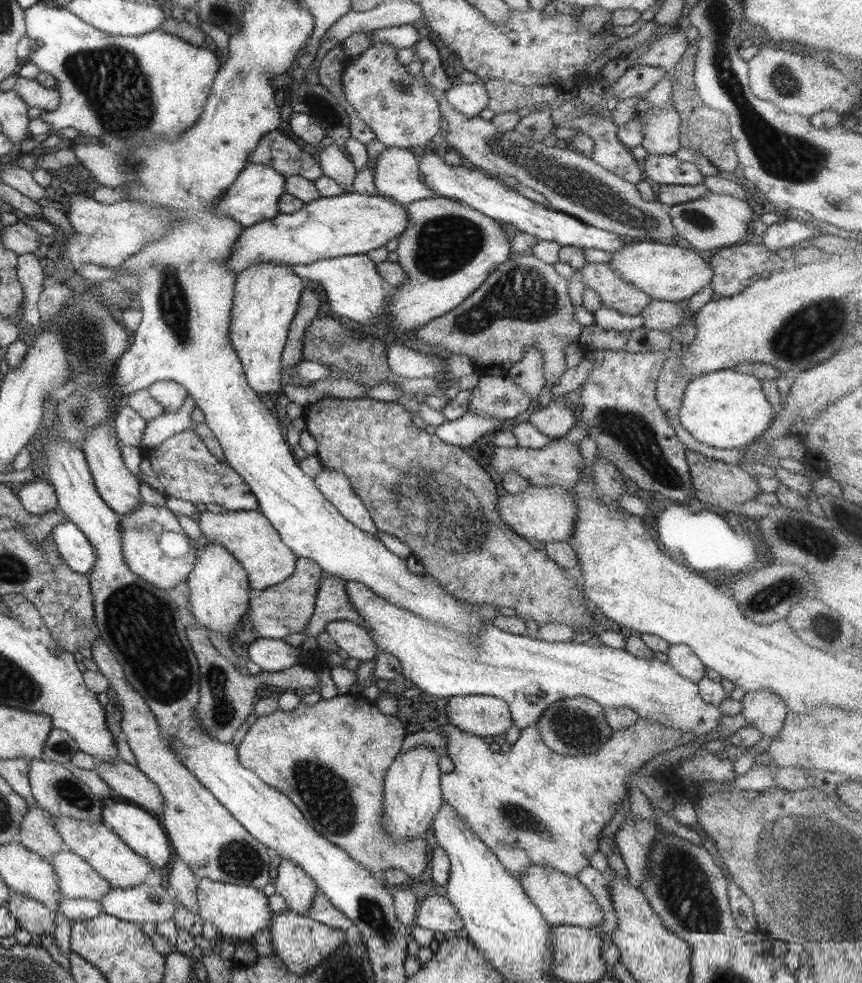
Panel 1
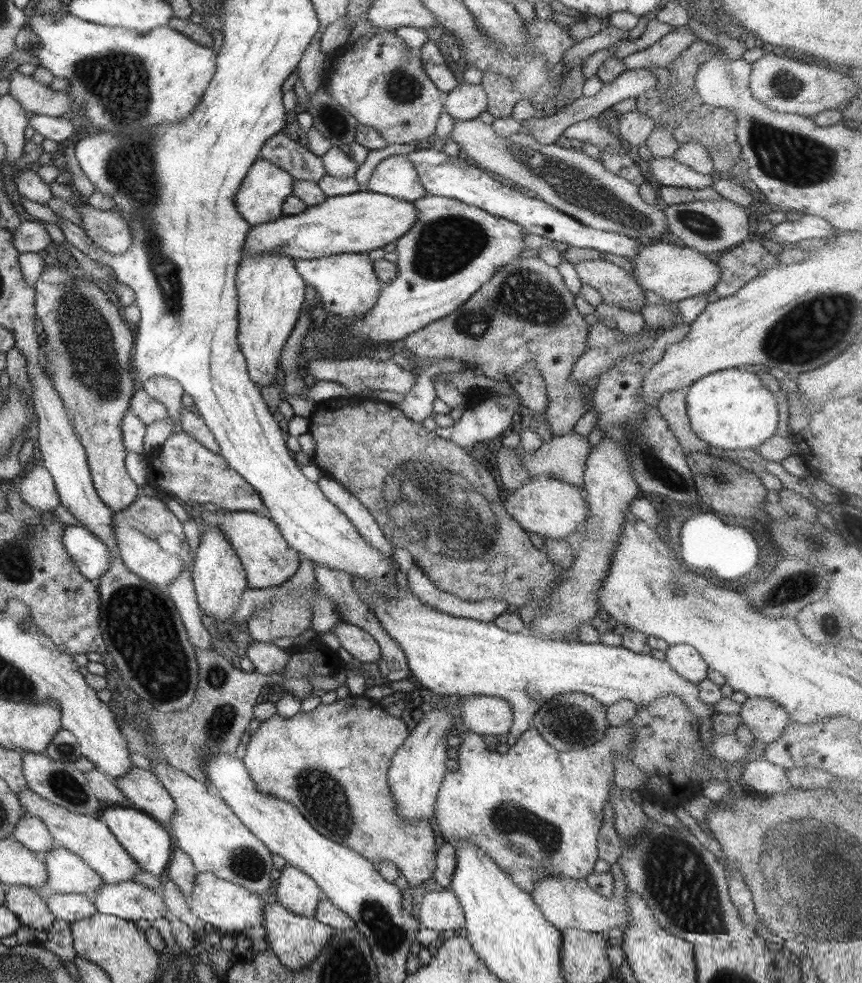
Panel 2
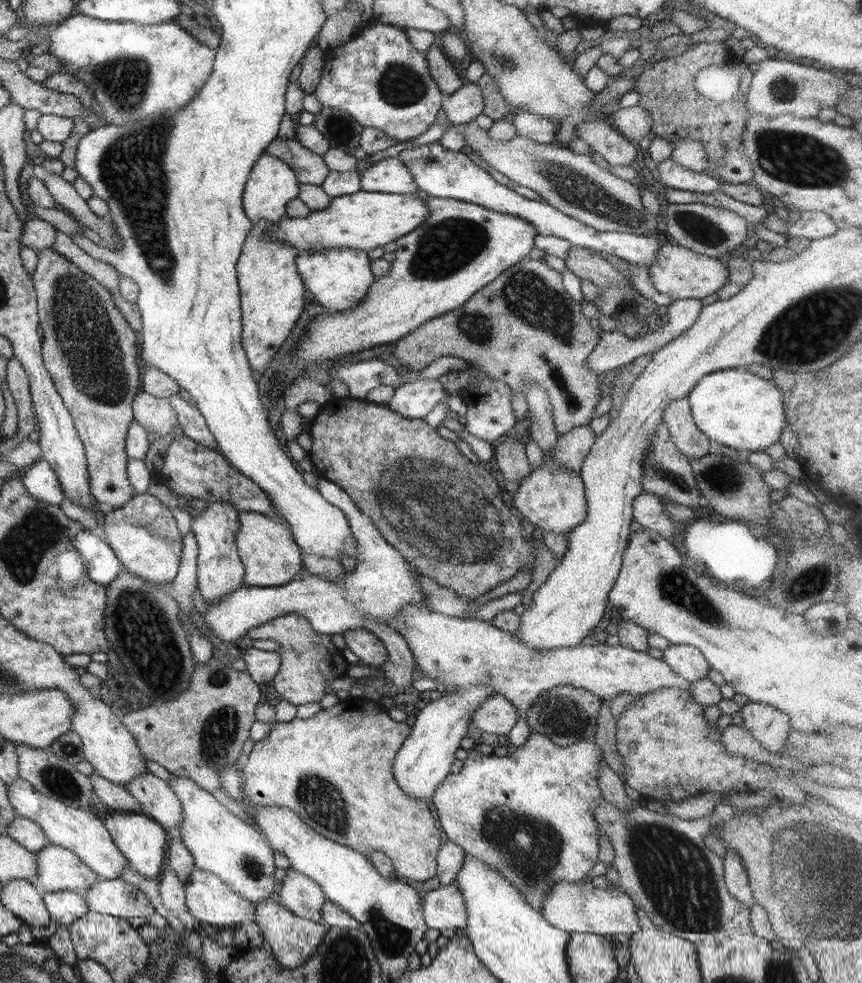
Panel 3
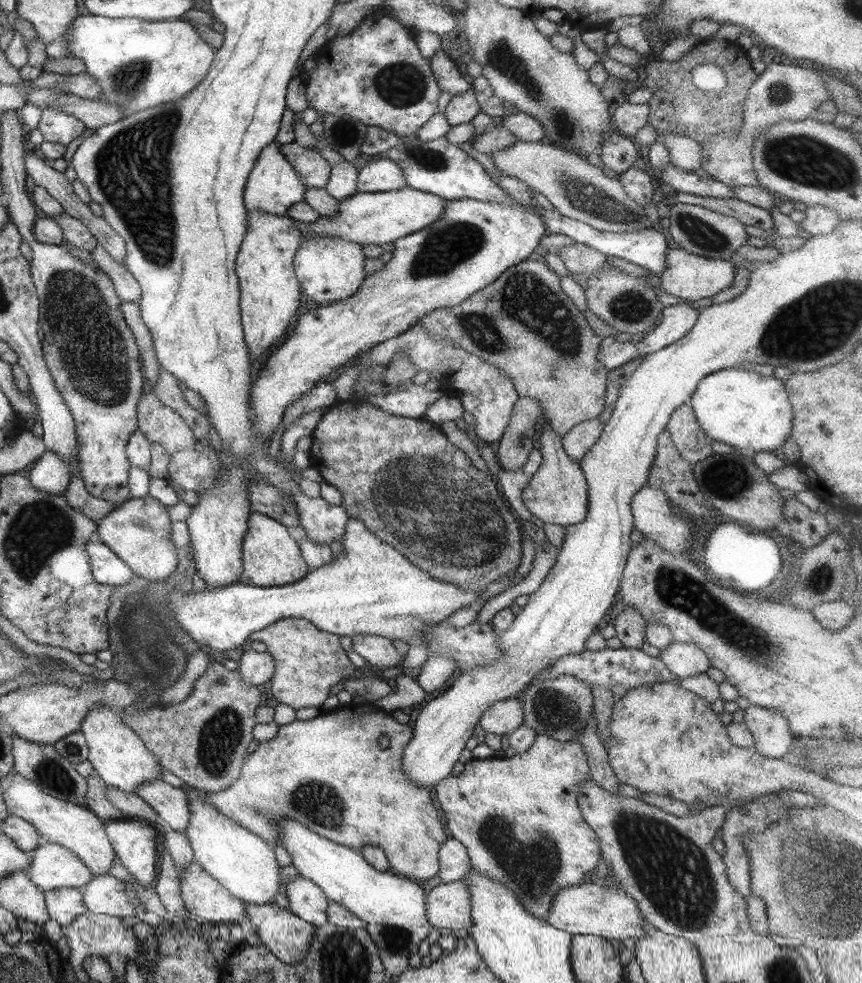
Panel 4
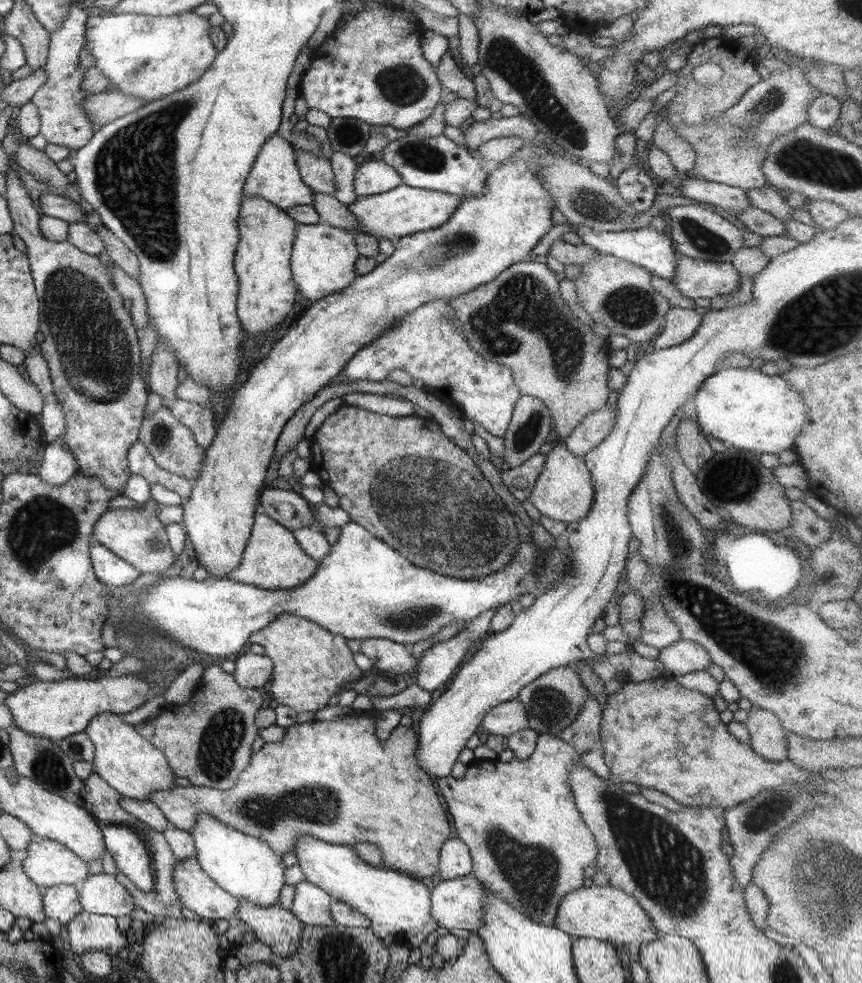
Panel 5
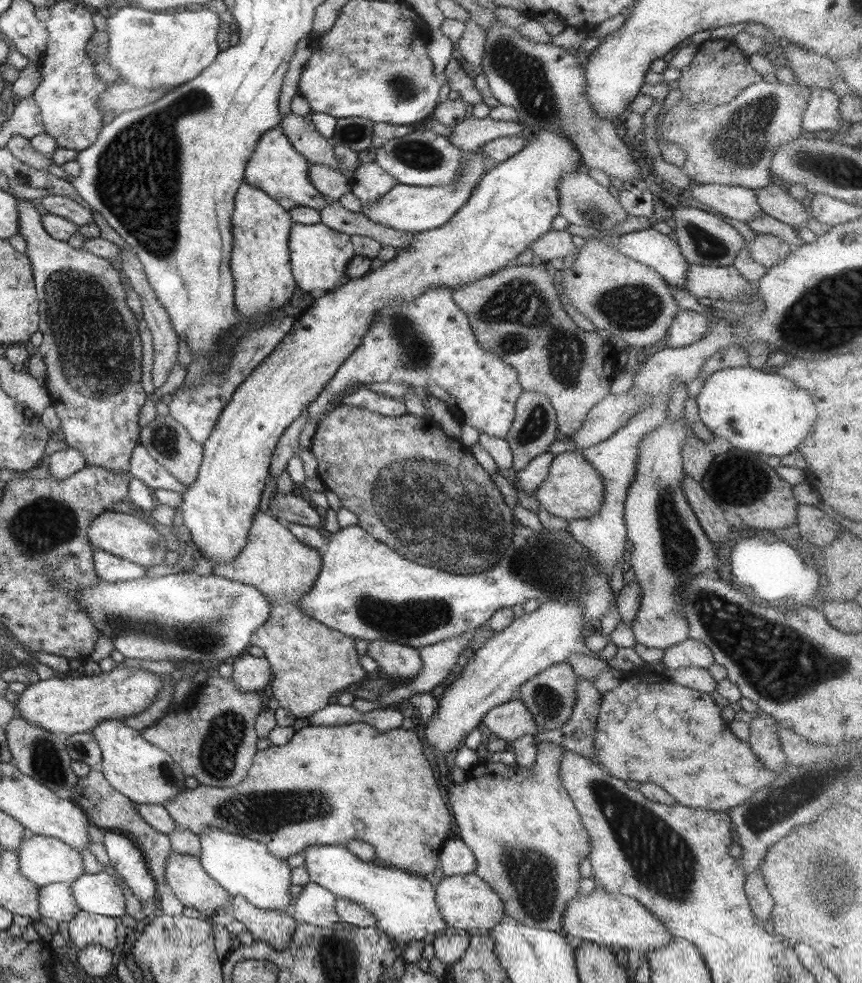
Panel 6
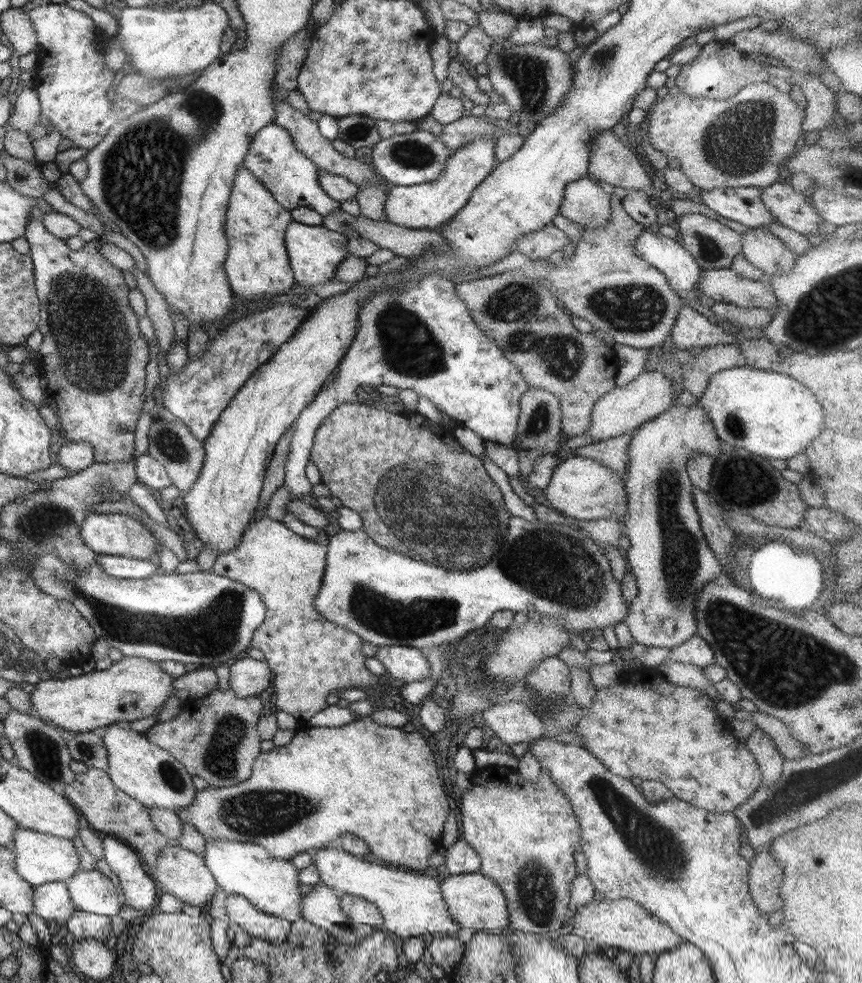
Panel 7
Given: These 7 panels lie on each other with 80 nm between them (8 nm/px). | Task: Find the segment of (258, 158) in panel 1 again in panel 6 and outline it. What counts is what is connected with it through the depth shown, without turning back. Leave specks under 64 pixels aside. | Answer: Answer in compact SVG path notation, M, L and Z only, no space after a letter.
M308 162L306 171L309 184L329 200L337 201L345 191L350 191L349 178L337 169Z

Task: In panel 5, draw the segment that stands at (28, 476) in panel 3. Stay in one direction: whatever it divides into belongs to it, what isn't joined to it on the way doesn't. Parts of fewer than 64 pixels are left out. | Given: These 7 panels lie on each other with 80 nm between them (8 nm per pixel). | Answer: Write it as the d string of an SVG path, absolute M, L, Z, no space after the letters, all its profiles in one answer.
M54 441L44 447L43 460L36 475L41 483L57 487L67 483L74 476L75 469L78 469L77 460L71 452L67 452L61 442Z

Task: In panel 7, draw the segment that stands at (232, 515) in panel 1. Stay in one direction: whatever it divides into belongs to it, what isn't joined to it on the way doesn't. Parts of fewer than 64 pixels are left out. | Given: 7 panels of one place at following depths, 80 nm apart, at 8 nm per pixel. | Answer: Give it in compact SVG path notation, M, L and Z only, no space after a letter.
M267 516L255 517L242 534L240 543L235 548L217 555L215 564L209 571L241 583L260 596L265 608L265 617L253 631L249 647L257 648L263 653L264 661L273 678L277 710L291 713L291 716L294 716L302 725L316 712L326 708L325 699L331 690L341 690L341 688L363 690L366 693L365 699L371 701L371 706L377 714L380 710L391 708L385 695L385 687L378 685L377 676L363 665L365 657L360 651L363 640L356 634L331 624L312 605L313 597L319 590L322 581L326 554L326 545L323 539L307 540L297 536L279 521L271 520Z

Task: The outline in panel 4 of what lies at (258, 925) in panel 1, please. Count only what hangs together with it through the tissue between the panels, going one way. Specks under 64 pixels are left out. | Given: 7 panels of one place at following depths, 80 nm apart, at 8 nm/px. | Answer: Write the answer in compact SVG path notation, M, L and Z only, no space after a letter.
M192 861L181 871L180 893L185 910L205 922L236 923L245 918L243 903Z

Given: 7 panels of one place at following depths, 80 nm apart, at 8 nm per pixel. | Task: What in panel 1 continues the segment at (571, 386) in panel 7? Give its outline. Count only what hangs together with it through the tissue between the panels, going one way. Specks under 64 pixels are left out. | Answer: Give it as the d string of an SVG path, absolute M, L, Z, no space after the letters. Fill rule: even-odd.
M520 254L518 257L504 260L497 268L461 304L455 306L441 316L428 320L417 328L416 337L432 348L433 354L463 354L473 358L473 368L479 375L505 377L508 370L531 347L537 347L543 359L543 376L546 386L552 387L554 382L566 370L563 351L567 344L578 340L583 326L577 324L572 317L574 306L568 297L567 281L557 274L552 265L545 264L532 254ZM552 396L549 405L542 409L535 409L529 415L529 423L543 436L550 440L562 438L578 420L573 410L569 409L563 401L563 396Z

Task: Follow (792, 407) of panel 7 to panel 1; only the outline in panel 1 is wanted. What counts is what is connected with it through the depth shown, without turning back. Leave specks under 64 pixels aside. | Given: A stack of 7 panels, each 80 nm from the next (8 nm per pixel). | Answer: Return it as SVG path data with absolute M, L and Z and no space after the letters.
M731 369L693 377L685 387L678 408L679 424L697 442L715 449L743 449L769 428L774 411L761 391L760 380Z

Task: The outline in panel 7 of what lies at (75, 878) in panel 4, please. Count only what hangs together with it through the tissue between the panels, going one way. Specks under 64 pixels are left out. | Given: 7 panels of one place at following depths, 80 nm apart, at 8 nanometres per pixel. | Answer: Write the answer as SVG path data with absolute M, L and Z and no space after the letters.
M18 827L9 848L13 850L15 855L17 874L32 887L41 886L45 883L64 882L76 874L79 858L75 853L73 843L64 838Z

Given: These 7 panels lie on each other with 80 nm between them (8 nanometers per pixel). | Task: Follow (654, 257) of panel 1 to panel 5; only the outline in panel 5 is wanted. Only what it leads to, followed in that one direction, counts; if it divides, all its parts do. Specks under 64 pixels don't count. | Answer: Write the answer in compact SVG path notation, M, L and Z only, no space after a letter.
M674 252L675 270L671 284L690 299L713 298L735 292L740 274L730 262L714 263Z

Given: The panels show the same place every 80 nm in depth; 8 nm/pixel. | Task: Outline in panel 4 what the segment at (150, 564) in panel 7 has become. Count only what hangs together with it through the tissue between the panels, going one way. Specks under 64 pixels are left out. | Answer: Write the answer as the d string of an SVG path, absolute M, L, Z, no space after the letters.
M95 537L87 539L84 547L95 582L113 588L126 584L135 577L127 565Z

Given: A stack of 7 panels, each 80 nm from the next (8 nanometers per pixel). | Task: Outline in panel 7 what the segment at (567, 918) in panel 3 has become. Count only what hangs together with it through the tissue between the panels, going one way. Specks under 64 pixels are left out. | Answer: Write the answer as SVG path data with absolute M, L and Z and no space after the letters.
M629 899L623 900L592 900L579 906L571 920L571 933L584 939L589 945L612 953L613 951L625 950L633 954L653 954L677 947L683 940L673 934L671 930L660 922L654 915L646 912L639 904Z

